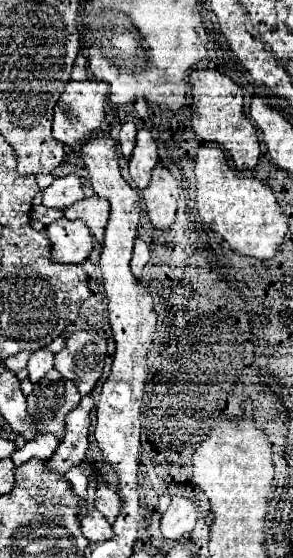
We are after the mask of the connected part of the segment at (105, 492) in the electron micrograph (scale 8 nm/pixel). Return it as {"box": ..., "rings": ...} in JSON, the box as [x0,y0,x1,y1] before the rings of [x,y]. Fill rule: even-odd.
{"box":[96,483,122,525],"rings":[[[100,483],[100,487],[96,489],[96,509],[114,525],[116,517],[120,515],[122,503],[118,493],[108,485],[108,483]]]}

